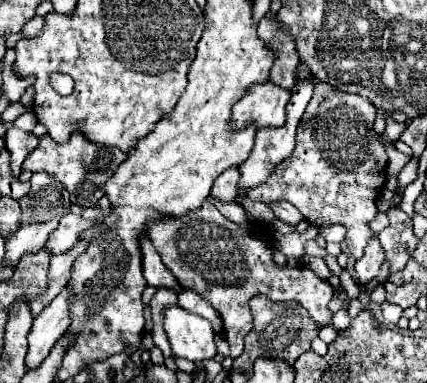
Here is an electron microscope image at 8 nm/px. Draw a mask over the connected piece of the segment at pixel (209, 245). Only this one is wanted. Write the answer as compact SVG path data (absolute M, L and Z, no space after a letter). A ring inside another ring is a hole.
M207 203L179 219L153 221L149 227L149 237L161 255L161 261L177 277L179 285L193 289L213 309L217 309L233 359L243 353L243 337L253 327L249 299L255 295L267 295L275 303L301 303L319 325L331 321L333 315L327 309L327 303L333 297L331 283L319 279L306 266L277 265L273 261L273 239L269 237L267 227L261 225L259 233L257 227L243 231L235 223L227 221L213 203Z

